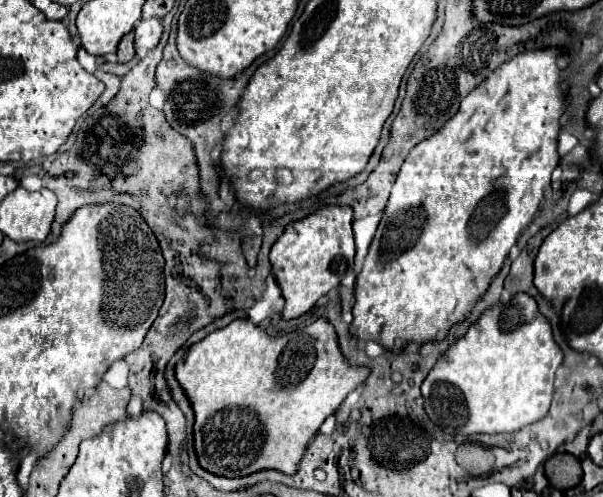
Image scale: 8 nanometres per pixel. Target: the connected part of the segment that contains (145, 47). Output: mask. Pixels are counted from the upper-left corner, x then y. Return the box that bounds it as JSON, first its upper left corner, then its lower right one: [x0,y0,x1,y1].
[133,19,163,57]

